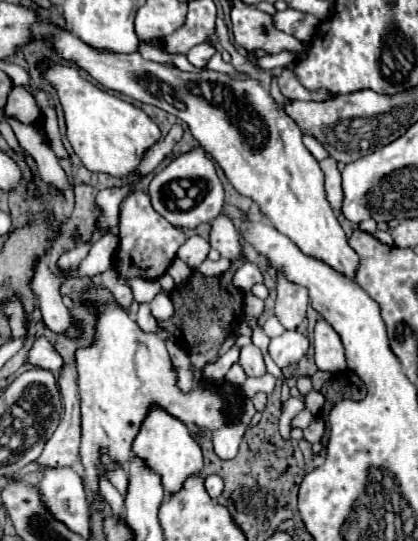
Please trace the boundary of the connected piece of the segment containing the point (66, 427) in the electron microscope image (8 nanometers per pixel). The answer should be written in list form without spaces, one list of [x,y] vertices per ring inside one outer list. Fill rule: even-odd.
[[[65,365],[59,375],[59,387],[63,397],[63,419],[45,443],[45,449],[39,457],[41,465],[61,465],[71,467],[79,457],[81,443],[81,411],[79,411],[79,393],[75,383],[75,371]]]

